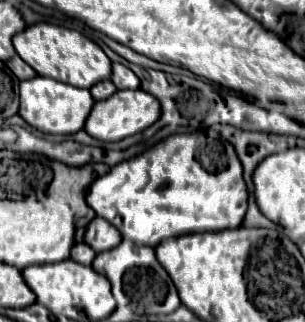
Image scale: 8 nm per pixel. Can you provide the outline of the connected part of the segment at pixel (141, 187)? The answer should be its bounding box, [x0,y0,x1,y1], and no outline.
[87,132,247,246]

